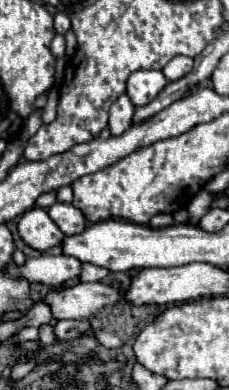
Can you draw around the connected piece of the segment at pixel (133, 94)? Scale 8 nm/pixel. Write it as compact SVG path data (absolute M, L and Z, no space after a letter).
M135 71L127 79L127 95L135 107L141 107L153 101L165 85L167 79L161 71Z

